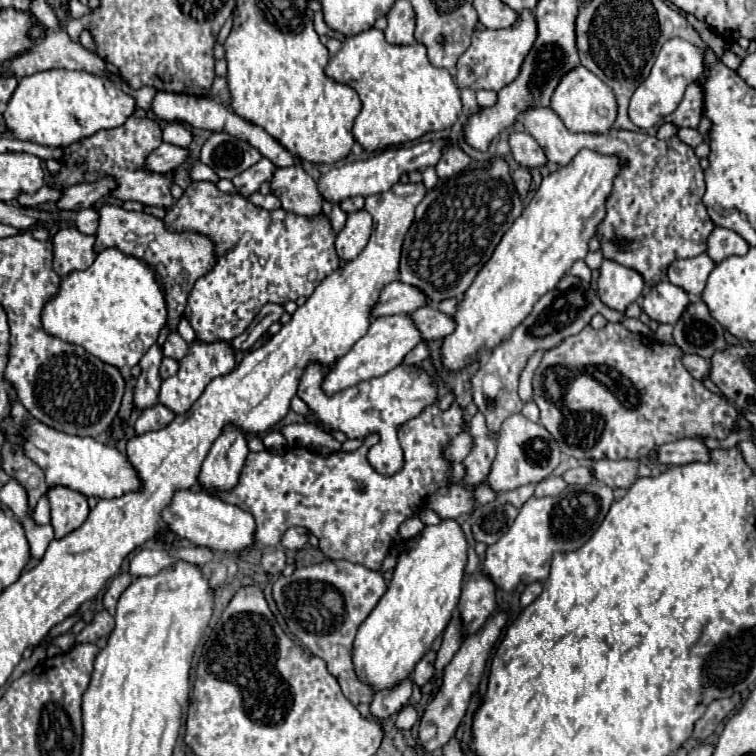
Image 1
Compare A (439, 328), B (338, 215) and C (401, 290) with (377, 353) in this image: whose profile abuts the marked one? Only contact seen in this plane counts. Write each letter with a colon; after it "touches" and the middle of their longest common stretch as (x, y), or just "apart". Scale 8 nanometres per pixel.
A: touches (415, 326)
B: apart
C: touches (391, 314)

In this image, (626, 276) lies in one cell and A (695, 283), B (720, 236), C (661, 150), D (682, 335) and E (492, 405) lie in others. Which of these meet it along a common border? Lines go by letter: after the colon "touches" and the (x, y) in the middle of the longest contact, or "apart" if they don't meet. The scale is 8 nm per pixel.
A: apart
B: apart
C: touches (628, 268)
D: apart
E: touches (606, 304)

